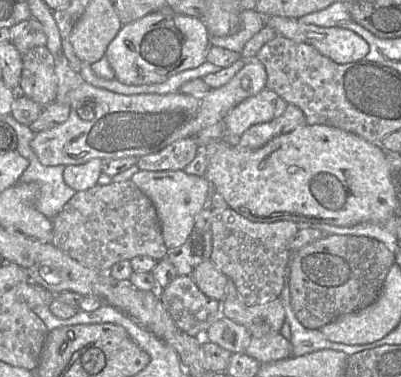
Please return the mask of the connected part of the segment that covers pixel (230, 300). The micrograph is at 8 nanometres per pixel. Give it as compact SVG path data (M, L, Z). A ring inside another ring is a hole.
M228 279L221 315L244 326L251 338L279 333L286 314L279 298L265 304L246 306L232 279Z

